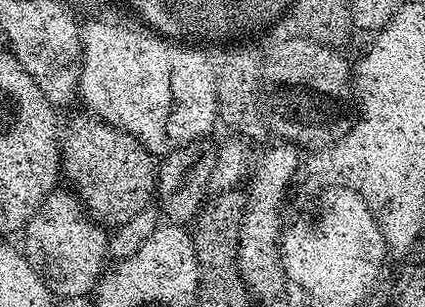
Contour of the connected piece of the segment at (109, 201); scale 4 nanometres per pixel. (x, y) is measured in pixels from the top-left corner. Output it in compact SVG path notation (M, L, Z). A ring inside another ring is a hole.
M90 120L83 126L78 126L70 134L70 139L65 139L64 153L60 158L60 166L64 171L71 187L76 191L81 203L86 208L87 214L94 217L99 223L114 222L115 227L122 226L136 212L147 209L149 200L156 190L156 158L147 150L146 145L136 140L128 132L110 126L101 120Z

